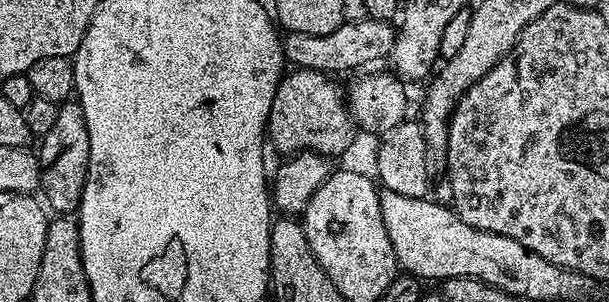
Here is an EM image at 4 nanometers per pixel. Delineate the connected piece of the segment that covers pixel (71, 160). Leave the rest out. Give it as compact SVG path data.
M68 100L59 106L52 130L41 135L40 142L43 143L37 149L37 157L41 171L42 197L52 211L55 209L56 215L74 215L79 209L89 168L89 132L85 124L85 112L79 101Z

